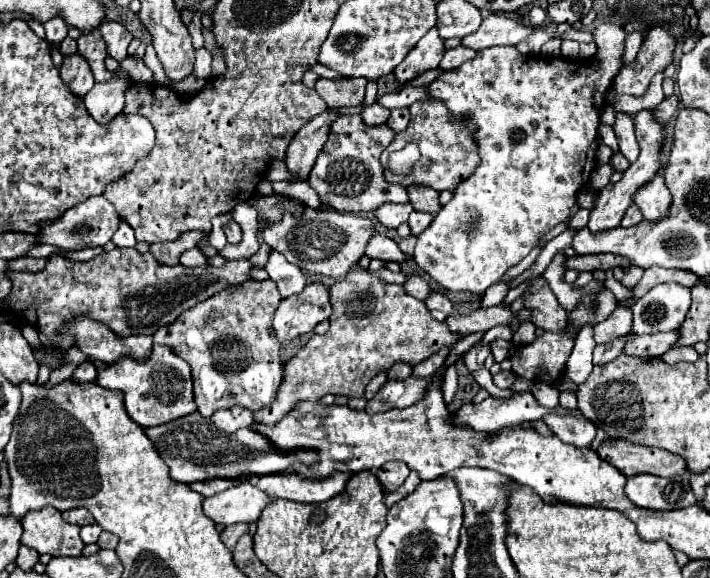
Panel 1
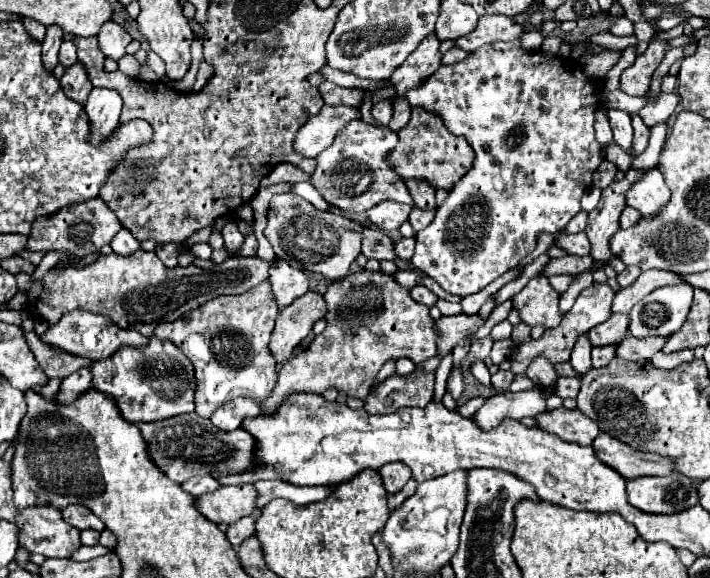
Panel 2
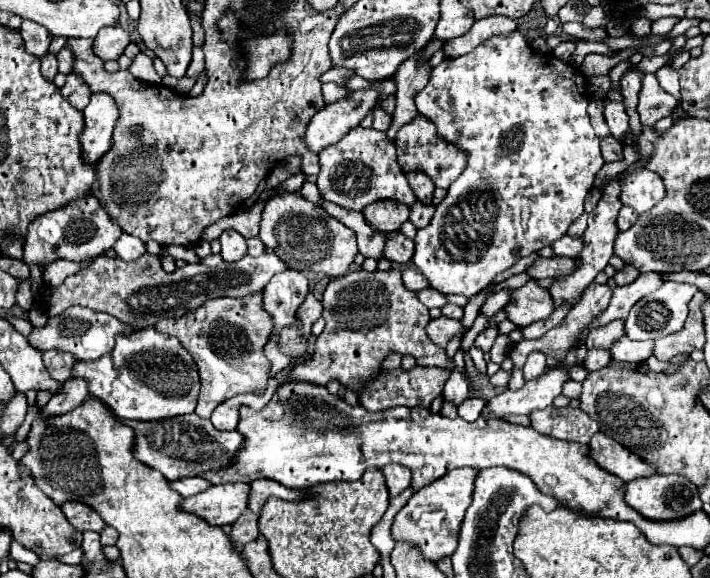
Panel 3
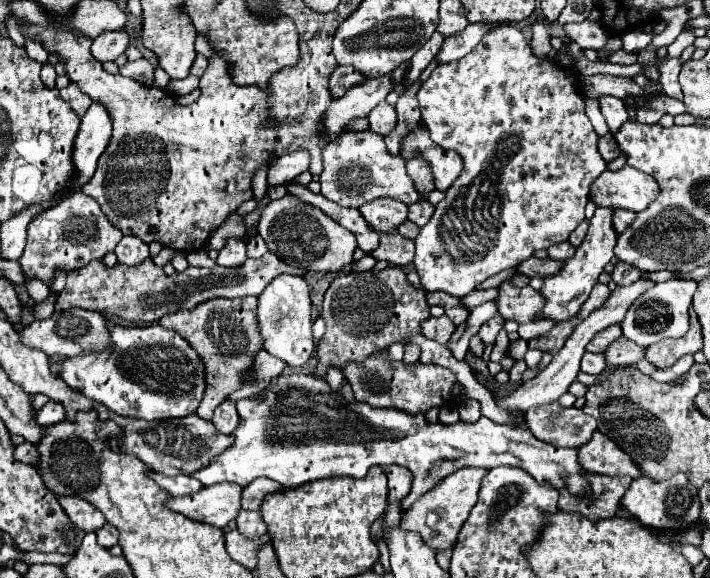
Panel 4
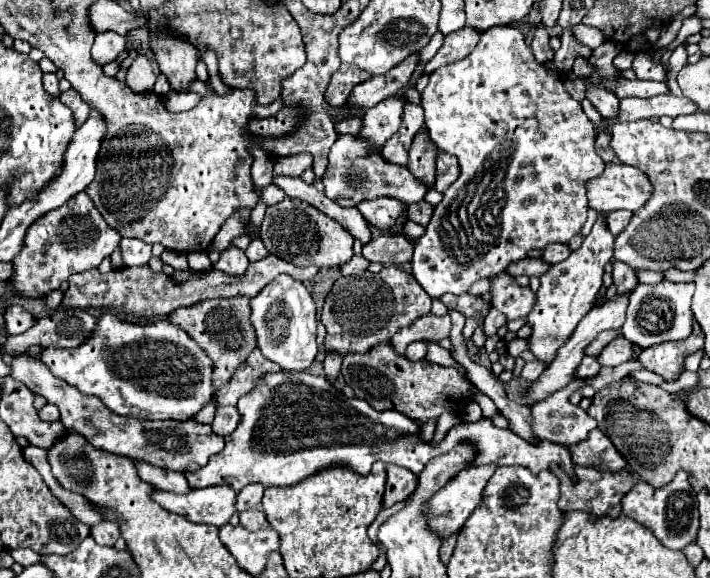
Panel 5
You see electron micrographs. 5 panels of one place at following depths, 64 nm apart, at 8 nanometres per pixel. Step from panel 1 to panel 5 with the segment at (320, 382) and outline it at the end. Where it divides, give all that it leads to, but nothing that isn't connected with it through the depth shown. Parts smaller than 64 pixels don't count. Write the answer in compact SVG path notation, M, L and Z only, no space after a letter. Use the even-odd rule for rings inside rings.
M398 266L382 268L378 274L364 272L358 276L342 276L334 282L322 308L322 324L328 332L324 352L336 352L340 356L366 354L366 350L372 350L376 344L390 342L400 328L426 316L430 302L432 298L418 286L414 276ZM426 342L426 358L428 362L434 362L434 364L442 364L442 366L454 366L458 370L462 370L462 374L466 374L466 370L462 366L458 366L458 362L454 362L450 350L444 350L440 344L434 344L434 342Z

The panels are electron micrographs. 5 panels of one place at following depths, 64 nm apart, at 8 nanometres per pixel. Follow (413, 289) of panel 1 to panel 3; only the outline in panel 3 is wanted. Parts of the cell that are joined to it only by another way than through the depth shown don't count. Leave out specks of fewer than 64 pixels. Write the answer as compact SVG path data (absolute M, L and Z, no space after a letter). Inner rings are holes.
M434 288L418 290L418 292L416 292L416 296L418 296L418 300L420 300L426 308L442 308L442 306L446 304L444 296L442 296L438 290L434 290Z

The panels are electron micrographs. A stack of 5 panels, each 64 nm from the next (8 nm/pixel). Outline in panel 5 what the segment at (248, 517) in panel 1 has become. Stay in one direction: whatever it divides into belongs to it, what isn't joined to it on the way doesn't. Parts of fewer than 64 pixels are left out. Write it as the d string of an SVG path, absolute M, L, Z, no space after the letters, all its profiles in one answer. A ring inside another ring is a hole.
M210 486L188 494L170 494L156 490L154 502L168 512L180 514L190 522L224 526L236 514L236 496L230 486Z

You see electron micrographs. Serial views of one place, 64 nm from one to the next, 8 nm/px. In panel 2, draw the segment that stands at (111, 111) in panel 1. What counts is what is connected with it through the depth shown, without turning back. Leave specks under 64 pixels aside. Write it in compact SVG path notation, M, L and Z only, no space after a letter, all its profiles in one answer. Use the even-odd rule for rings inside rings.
M92 88L84 110L92 124L92 142L100 142L106 134L110 134L120 122L122 98L116 90L110 88Z

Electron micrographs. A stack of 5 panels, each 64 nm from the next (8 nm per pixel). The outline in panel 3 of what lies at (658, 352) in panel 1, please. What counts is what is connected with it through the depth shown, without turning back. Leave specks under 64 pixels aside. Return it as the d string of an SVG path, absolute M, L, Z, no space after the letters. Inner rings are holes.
M622 336L612 348L612 360L622 360L622 362L646 362L654 352L654 342L634 342L626 336Z

